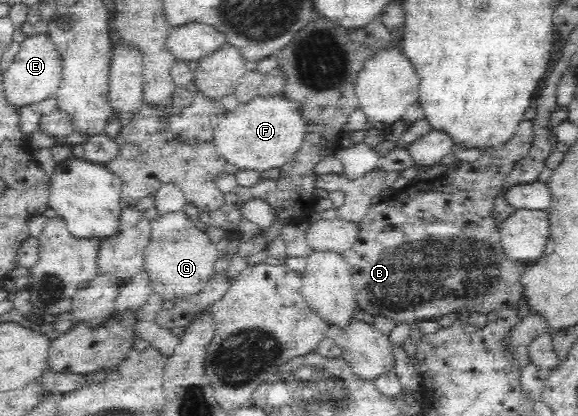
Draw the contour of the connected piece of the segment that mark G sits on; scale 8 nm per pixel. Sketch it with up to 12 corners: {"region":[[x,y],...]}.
{"region":[[185,213],[150,222],[142,271],[165,304],[203,291],[218,251]]}

